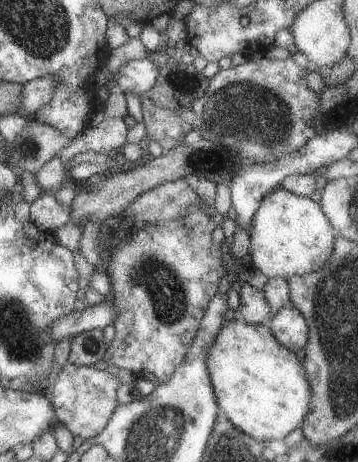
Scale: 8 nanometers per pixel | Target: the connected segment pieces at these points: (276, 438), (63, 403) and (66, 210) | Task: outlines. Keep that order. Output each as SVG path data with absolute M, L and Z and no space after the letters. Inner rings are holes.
M241 318L226 322L224 330L212 347L208 366L213 378L220 411L237 429L256 440L269 442L274 446L296 429L302 429L307 416L310 416L312 385L304 362L297 358L294 351L280 344L267 324L251 325Z
M67 362L57 375L52 392L51 400L56 409L57 420L73 436L84 441L95 438L105 430L115 410L120 406L117 402L117 390L121 385L119 378L112 376L109 371L97 369L96 366L77 366Z
M43 192L30 205L30 219L41 231L56 229L72 220L72 207L57 202L53 192Z

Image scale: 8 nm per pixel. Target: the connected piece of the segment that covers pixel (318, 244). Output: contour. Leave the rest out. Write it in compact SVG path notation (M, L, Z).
M282 187L273 190L263 200L253 218L249 236L253 270L265 274L268 278L284 277L287 280L293 276L304 276L312 271L322 270L332 259L337 238L332 222L324 214L321 202L294 194Z

